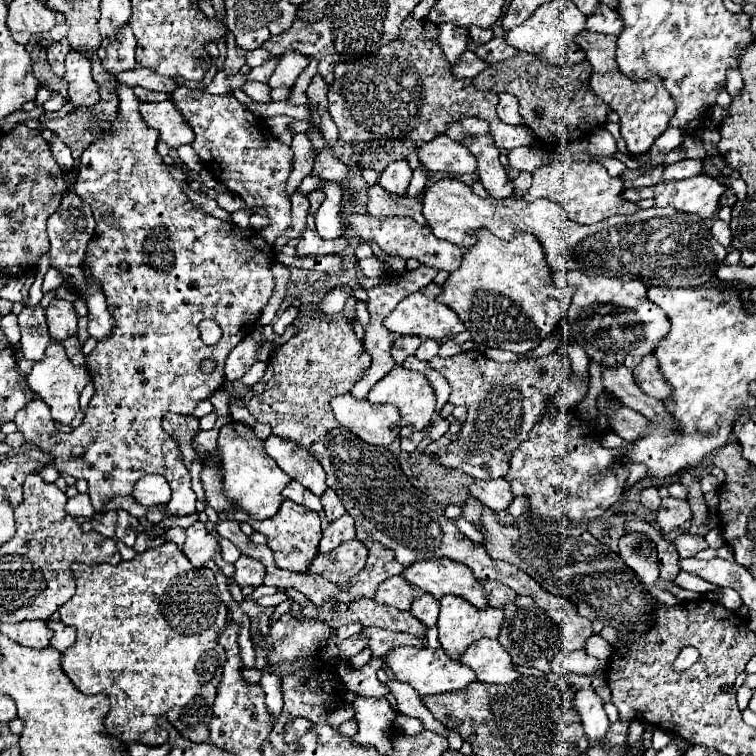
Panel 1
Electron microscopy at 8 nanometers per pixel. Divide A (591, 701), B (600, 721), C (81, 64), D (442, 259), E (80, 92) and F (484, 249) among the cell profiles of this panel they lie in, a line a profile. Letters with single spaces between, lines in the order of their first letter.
A B
C E
D
F

